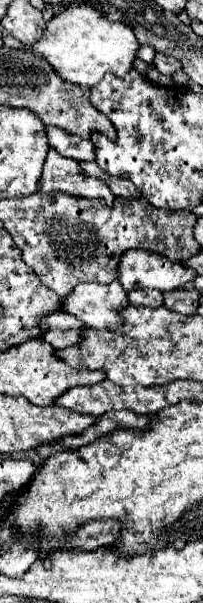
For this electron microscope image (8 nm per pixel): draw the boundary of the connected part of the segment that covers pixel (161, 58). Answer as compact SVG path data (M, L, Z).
M156 52L156 56L154 56L154 66L158 68L160 74L166 74L166 76L172 76L174 72L182 70L182 66L180 66L180 62L176 58L160 54L160 52Z

